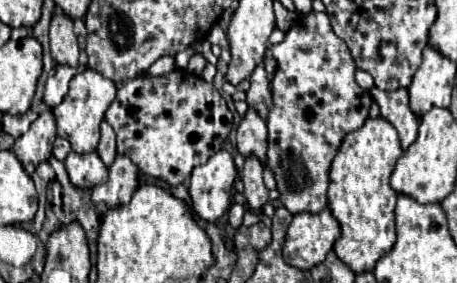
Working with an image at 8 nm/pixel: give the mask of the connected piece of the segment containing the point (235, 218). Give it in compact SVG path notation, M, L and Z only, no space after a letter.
M232 204L228 211L228 222L234 228L238 229L243 222L246 209L241 204Z

